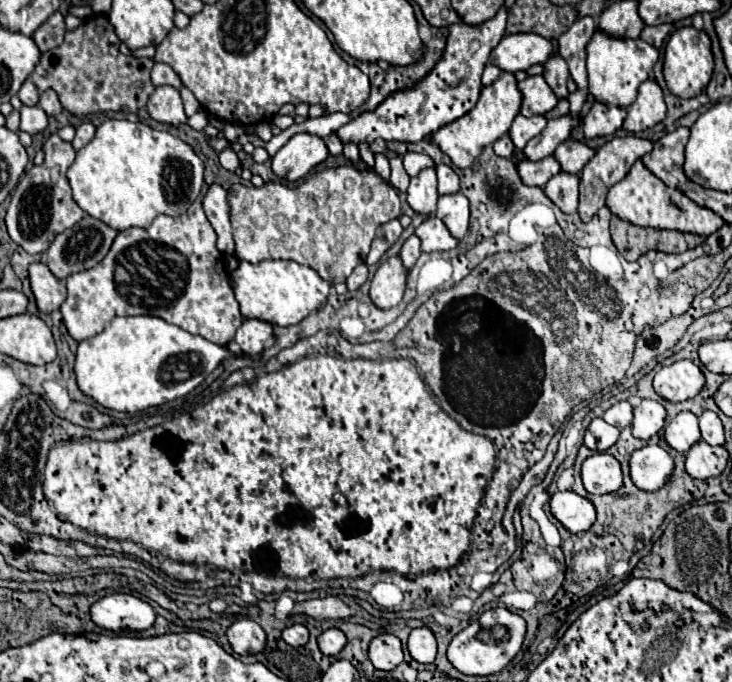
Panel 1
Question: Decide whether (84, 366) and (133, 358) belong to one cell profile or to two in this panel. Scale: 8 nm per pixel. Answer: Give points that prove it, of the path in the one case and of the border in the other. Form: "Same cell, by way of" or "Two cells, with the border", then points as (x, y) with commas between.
Same cell, by way of (106, 355)

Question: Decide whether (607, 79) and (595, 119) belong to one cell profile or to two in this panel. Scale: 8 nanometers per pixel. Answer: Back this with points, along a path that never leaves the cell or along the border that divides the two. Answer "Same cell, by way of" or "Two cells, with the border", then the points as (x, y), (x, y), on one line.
Two cells, with the border (595, 101), (601, 102), (602, 104), (605, 104), (609, 107), (622, 107), (627, 109)

